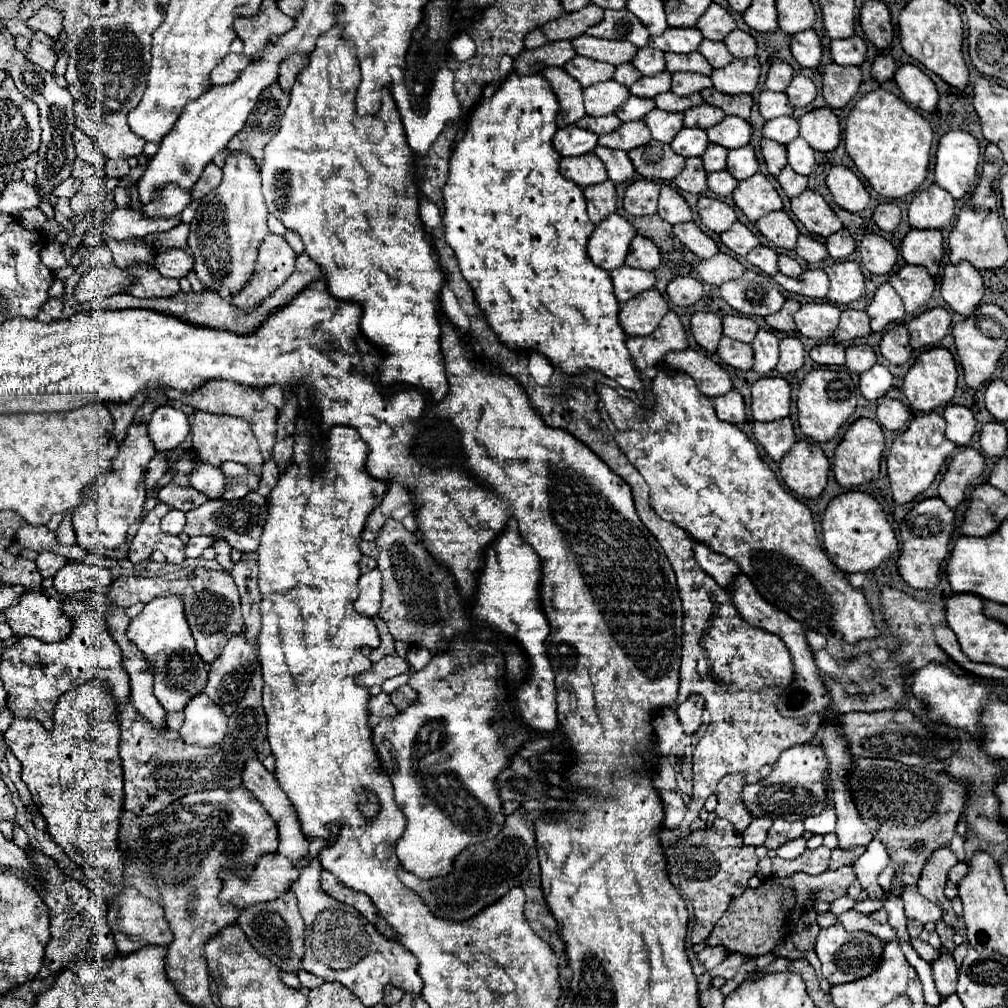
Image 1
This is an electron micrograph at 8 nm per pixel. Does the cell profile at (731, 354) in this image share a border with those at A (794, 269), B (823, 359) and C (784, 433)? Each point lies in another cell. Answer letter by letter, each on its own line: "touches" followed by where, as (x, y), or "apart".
A: apart
B: apart
C: apart

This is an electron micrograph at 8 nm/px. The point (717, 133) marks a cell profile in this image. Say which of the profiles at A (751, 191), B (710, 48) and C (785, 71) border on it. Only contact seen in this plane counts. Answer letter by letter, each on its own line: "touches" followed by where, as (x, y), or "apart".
A: apart
B: apart
C: apart

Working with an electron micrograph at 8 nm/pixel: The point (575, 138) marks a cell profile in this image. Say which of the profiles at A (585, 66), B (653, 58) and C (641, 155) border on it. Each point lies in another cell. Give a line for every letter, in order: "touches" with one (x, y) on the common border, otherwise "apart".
A: apart
B: apart
C: apart

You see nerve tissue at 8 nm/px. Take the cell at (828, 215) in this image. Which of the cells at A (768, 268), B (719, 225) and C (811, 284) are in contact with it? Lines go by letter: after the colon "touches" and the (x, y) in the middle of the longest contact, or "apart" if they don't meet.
A: apart
B: apart
C: apart

